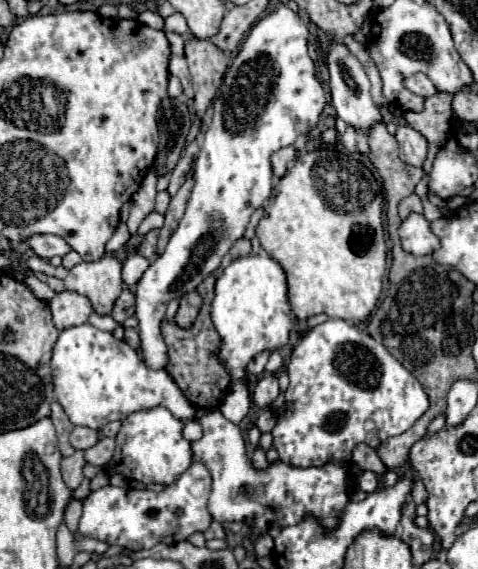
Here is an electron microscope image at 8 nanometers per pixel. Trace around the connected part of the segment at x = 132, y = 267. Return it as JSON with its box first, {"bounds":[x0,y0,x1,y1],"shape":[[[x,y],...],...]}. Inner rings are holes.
{"bounds":[122,253,150,285],"shape":[[[134,253],[134,255],[128,255],[128,259],[124,261],[124,269],[122,269],[122,279],[126,285],[132,285],[132,283],[138,283],[138,279],[142,277],[142,273],[148,269],[150,261],[144,259],[142,255]]]}

